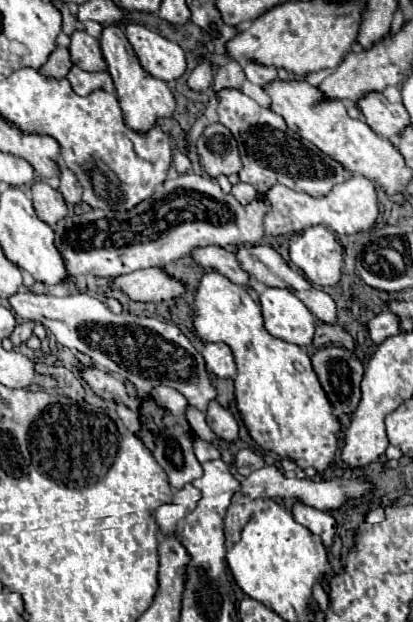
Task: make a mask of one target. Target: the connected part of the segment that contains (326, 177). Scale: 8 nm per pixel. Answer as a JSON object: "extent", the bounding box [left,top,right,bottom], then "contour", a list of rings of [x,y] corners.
{"extent":[217,88,351,198],"contour":[[[223,88],[217,92],[217,98],[219,122],[231,130],[239,144],[243,160],[239,178],[241,182],[253,184],[259,196],[265,196],[271,186],[283,184],[291,190],[311,194],[313,198],[323,198],[333,190],[335,184],[351,178],[351,172],[345,166],[339,166],[339,162],[323,154],[315,144],[289,134],[289,128],[281,116],[271,112],[269,108],[261,108],[255,100],[251,100],[237,88]]]}

